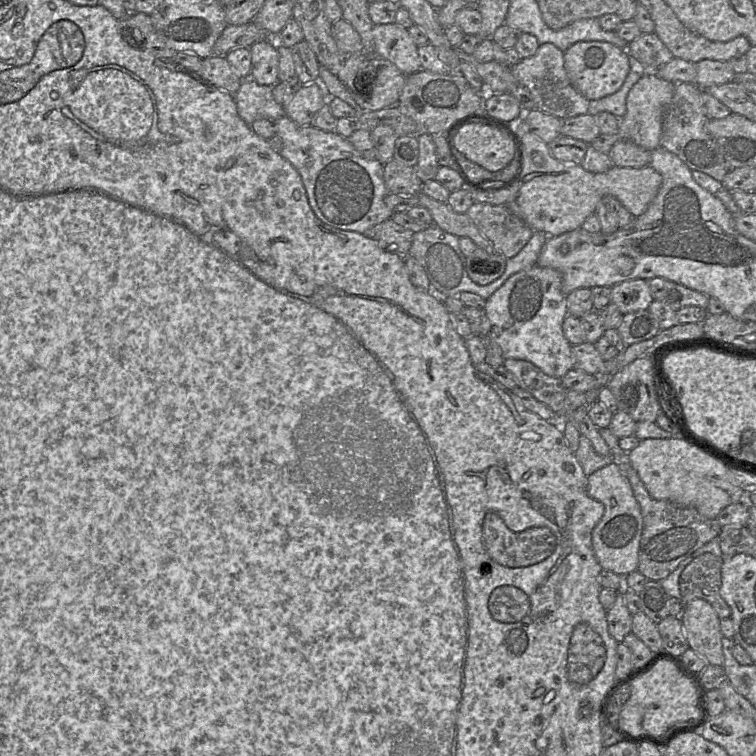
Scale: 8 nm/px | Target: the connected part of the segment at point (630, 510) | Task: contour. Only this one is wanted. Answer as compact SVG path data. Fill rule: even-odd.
M614 460L587 477L587 494L604 504L604 514L592 532L596 558L603 569L624 578L638 570L642 513L632 486L620 469L619 461Z

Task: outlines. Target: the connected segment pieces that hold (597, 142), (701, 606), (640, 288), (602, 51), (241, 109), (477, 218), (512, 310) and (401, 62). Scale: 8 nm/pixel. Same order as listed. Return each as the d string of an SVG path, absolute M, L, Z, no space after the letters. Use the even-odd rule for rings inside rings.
M654 71L644 74L630 89L626 98L626 113L619 120L619 128L615 134L600 134L590 145L596 150L608 154L613 145L621 139L629 139L648 151L660 146L662 120L677 84L664 80Z
M694 599L684 605L681 622L689 647L710 665L722 666L724 656L720 619L706 600Z
M633 279L616 284L611 289L611 303L623 314L647 310L653 301L645 279Z
M580 41L564 52L564 67L571 84L589 101L617 92L630 72L626 49L603 41Z
M247 78L234 93L238 114L249 126L258 119L275 121L285 115L283 105L273 98L272 88Z
M474 202L466 213L482 235L507 259L517 255L534 232L506 205Z
M534 265L510 276L487 300L485 313L490 322L490 337L507 358L525 360L537 366L546 375L562 378L573 368L572 345L563 333L563 322L568 315L566 296L562 292L562 275L553 268Z
M392 23L374 25L372 28L375 55L393 63L408 76L422 70L418 46L405 27Z

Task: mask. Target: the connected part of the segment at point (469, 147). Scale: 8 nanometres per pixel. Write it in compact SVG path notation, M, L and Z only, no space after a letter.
M480 123L463 125L454 144L459 153L491 172L506 169L517 150L504 132Z

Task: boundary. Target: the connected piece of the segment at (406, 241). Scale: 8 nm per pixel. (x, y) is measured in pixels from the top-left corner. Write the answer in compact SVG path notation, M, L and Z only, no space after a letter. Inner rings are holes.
M390 218L374 226L366 235L377 241L382 248L404 257L409 256L414 232Z

